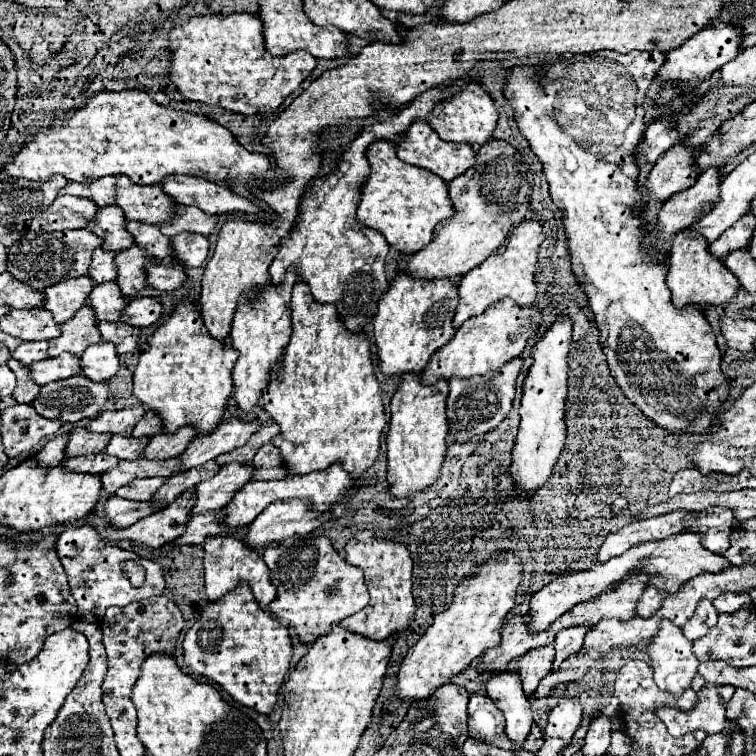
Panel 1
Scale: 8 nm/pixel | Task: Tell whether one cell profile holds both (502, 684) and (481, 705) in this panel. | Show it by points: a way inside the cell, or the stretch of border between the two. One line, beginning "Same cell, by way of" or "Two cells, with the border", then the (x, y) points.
Two cells, with the border (486, 694), (494, 700), (498, 708), (501, 708), (504, 713), (505, 731), (513, 744), (512, 750)

